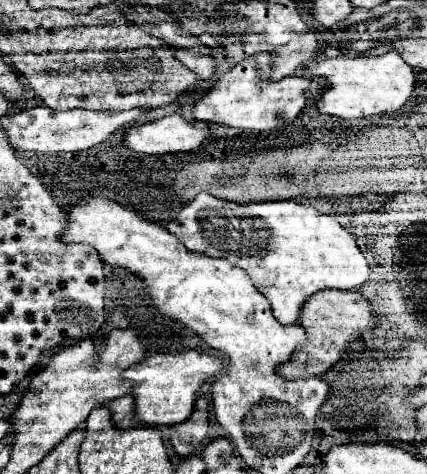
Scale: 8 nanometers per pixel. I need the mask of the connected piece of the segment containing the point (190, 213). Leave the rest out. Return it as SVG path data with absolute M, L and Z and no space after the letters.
M201 192L181 208L167 230L191 252L227 258L243 268L255 288L271 302L277 322L285 326L299 324L305 298L329 288L357 290L371 274L355 236L331 216L299 202L237 204Z

